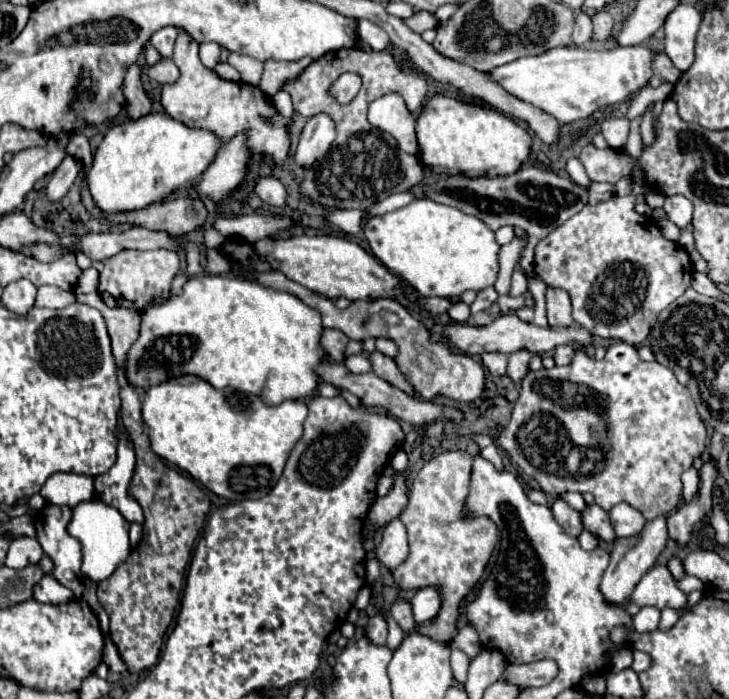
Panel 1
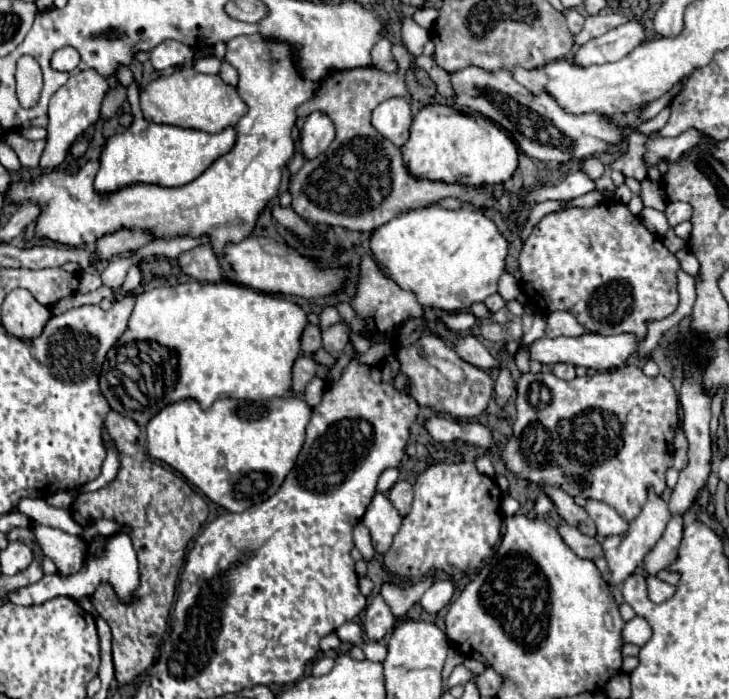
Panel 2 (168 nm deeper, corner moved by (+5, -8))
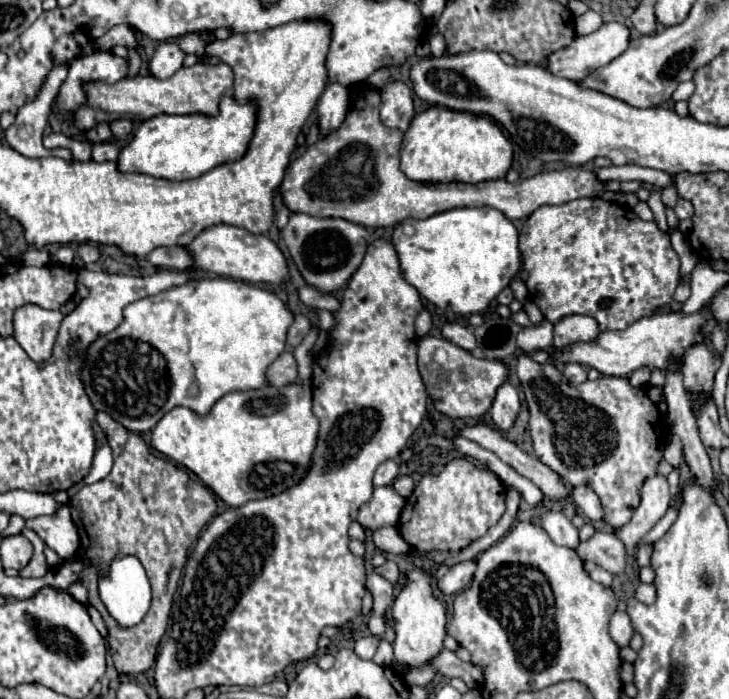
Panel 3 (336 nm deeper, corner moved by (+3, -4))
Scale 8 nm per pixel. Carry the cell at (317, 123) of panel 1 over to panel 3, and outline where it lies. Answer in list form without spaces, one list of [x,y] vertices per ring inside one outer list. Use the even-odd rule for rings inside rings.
[[[328,84],[316,106],[316,124],[322,136],[338,130],[348,110],[348,88],[342,84]]]

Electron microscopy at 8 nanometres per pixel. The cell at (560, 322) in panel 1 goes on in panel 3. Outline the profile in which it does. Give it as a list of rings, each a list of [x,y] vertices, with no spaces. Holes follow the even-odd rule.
[[[570,314],[554,324],[554,346],[564,348],[574,342],[594,340],[594,336],[598,336],[598,332],[600,332],[598,322],[594,318]]]

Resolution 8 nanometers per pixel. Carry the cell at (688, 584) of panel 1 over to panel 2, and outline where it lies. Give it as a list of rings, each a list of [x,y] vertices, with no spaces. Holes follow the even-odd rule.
[[[648,576],[648,578],[646,578],[646,588],[648,588],[648,598],[650,598],[654,604],[660,604],[660,602],[668,600],[668,598],[676,592],[674,586],[658,580],[656,576]]]

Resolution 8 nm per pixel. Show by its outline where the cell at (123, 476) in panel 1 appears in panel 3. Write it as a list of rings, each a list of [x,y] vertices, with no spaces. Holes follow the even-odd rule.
[[[102,446],[102,448],[96,452],[96,456],[94,456],[90,474],[88,474],[82,482],[84,482],[84,484],[94,484],[94,482],[106,478],[106,476],[110,474],[110,470],[112,470],[112,464],[114,464],[114,460],[112,460],[112,450],[110,450],[110,446]]]

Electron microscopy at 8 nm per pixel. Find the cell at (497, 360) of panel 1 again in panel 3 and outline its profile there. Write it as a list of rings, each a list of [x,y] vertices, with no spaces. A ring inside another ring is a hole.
[[[456,322],[446,324],[444,330],[442,330],[442,336],[444,336],[446,340],[450,340],[452,344],[468,350],[468,352],[472,352],[472,350],[476,348],[476,338],[474,338],[474,334],[472,334],[468,328],[464,328],[462,324],[456,324]]]

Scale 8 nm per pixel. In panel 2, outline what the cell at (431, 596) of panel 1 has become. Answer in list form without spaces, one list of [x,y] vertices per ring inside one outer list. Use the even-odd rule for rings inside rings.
[[[444,578],[444,580],[438,580],[436,584],[432,584],[424,596],[422,596],[422,606],[426,612],[440,612],[452,598],[454,594],[454,582],[450,578]]]

